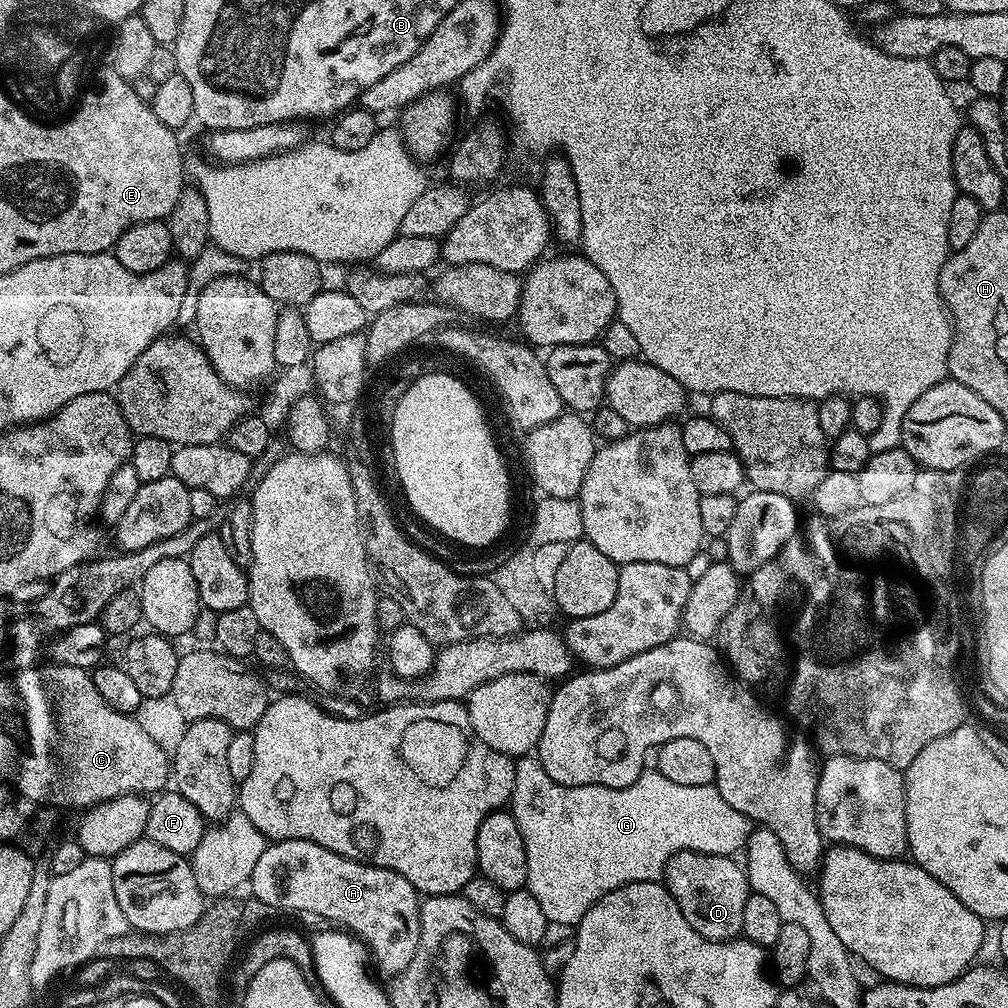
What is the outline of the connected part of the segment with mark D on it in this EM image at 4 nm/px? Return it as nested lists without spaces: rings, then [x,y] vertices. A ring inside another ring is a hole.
[[[679,852],[668,860],[662,880],[674,902],[678,902],[682,918],[686,918],[702,938],[726,941],[741,935],[742,910],[746,907],[750,889],[743,867],[733,857]]]

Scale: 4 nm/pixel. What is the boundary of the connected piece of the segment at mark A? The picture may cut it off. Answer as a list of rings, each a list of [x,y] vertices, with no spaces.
[[[278,840],[265,850],[262,858],[258,858],[256,872],[250,881],[250,889],[251,888],[253,894],[256,895],[262,903],[269,904],[272,908],[289,908],[292,912],[309,912],[312,916],[321,916],[324,920],[333,920],[333,922],[336,923],[333,925],[347,930],[351,935],[363,941],[374,964],[374,959],[376,959],[376,964],[385,972],[385,977],[391,978],[397,976],[402,970],[406,970],[406,966],[410,966],[410,958],[414,958],[414,950],[418,950],[418,938],[420,937],[420,906],[422,900],[416,888],[410,886],[410,882],[406,882],[406,878],[402,878],[402,874],[398,874],[397,872],[386,872],[383,868],[379,868],[373,864],[355,863],[350,858],[336,856],[334,850],[320,848],[317,844],[309,840]]]

